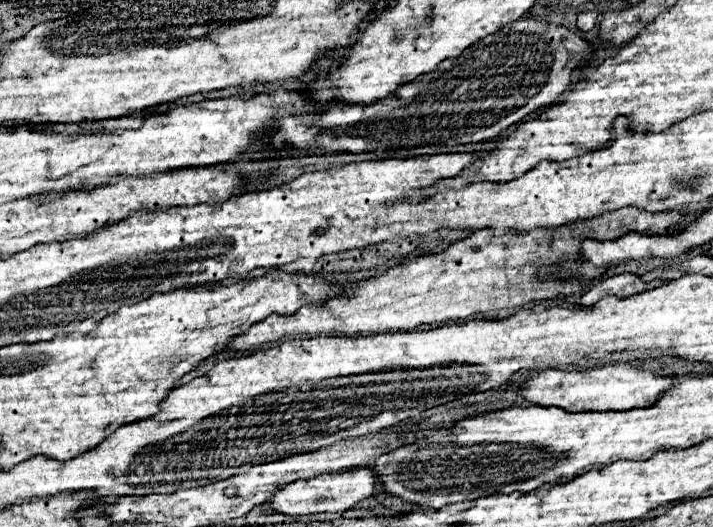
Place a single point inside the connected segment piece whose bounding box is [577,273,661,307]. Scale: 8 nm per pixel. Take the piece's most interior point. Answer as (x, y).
(624, 285)

